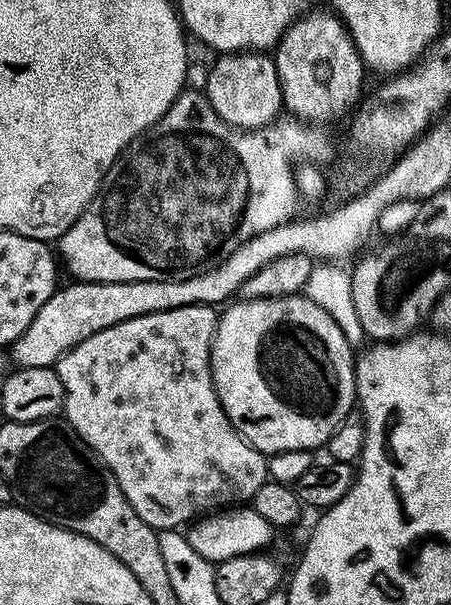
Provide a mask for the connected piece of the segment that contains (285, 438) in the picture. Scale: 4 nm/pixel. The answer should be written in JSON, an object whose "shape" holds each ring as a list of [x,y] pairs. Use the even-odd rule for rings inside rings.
{"shape":[[[289,296],[281,298],[251,298],[249,300],[238,300],[230,305],[225,307],[225,309],[227,308],[226,311],[224,309],[221,311],[218,327],[214,333],[214,343],[210,349],[212,380],[214,381],[220,404],[224,408],[230,423],[238,429],[238,433],[250,445],[267,456],[283,454],[289,450],[309,450],[314,452],[317,451],[317,446],[318,449],[325,447],[332,436],[332,432],[336,432],[336,428],[340,428],[340,424],[345,421],[356,406],[358,393],[356,392],[356,372],[354,371],[356,361],[355,347],[345,339],[344,332],[337,326],[332,316],[324,308],[318,307],[316,303],[305,296],[299,296],[299,298],[289,298]]]}

